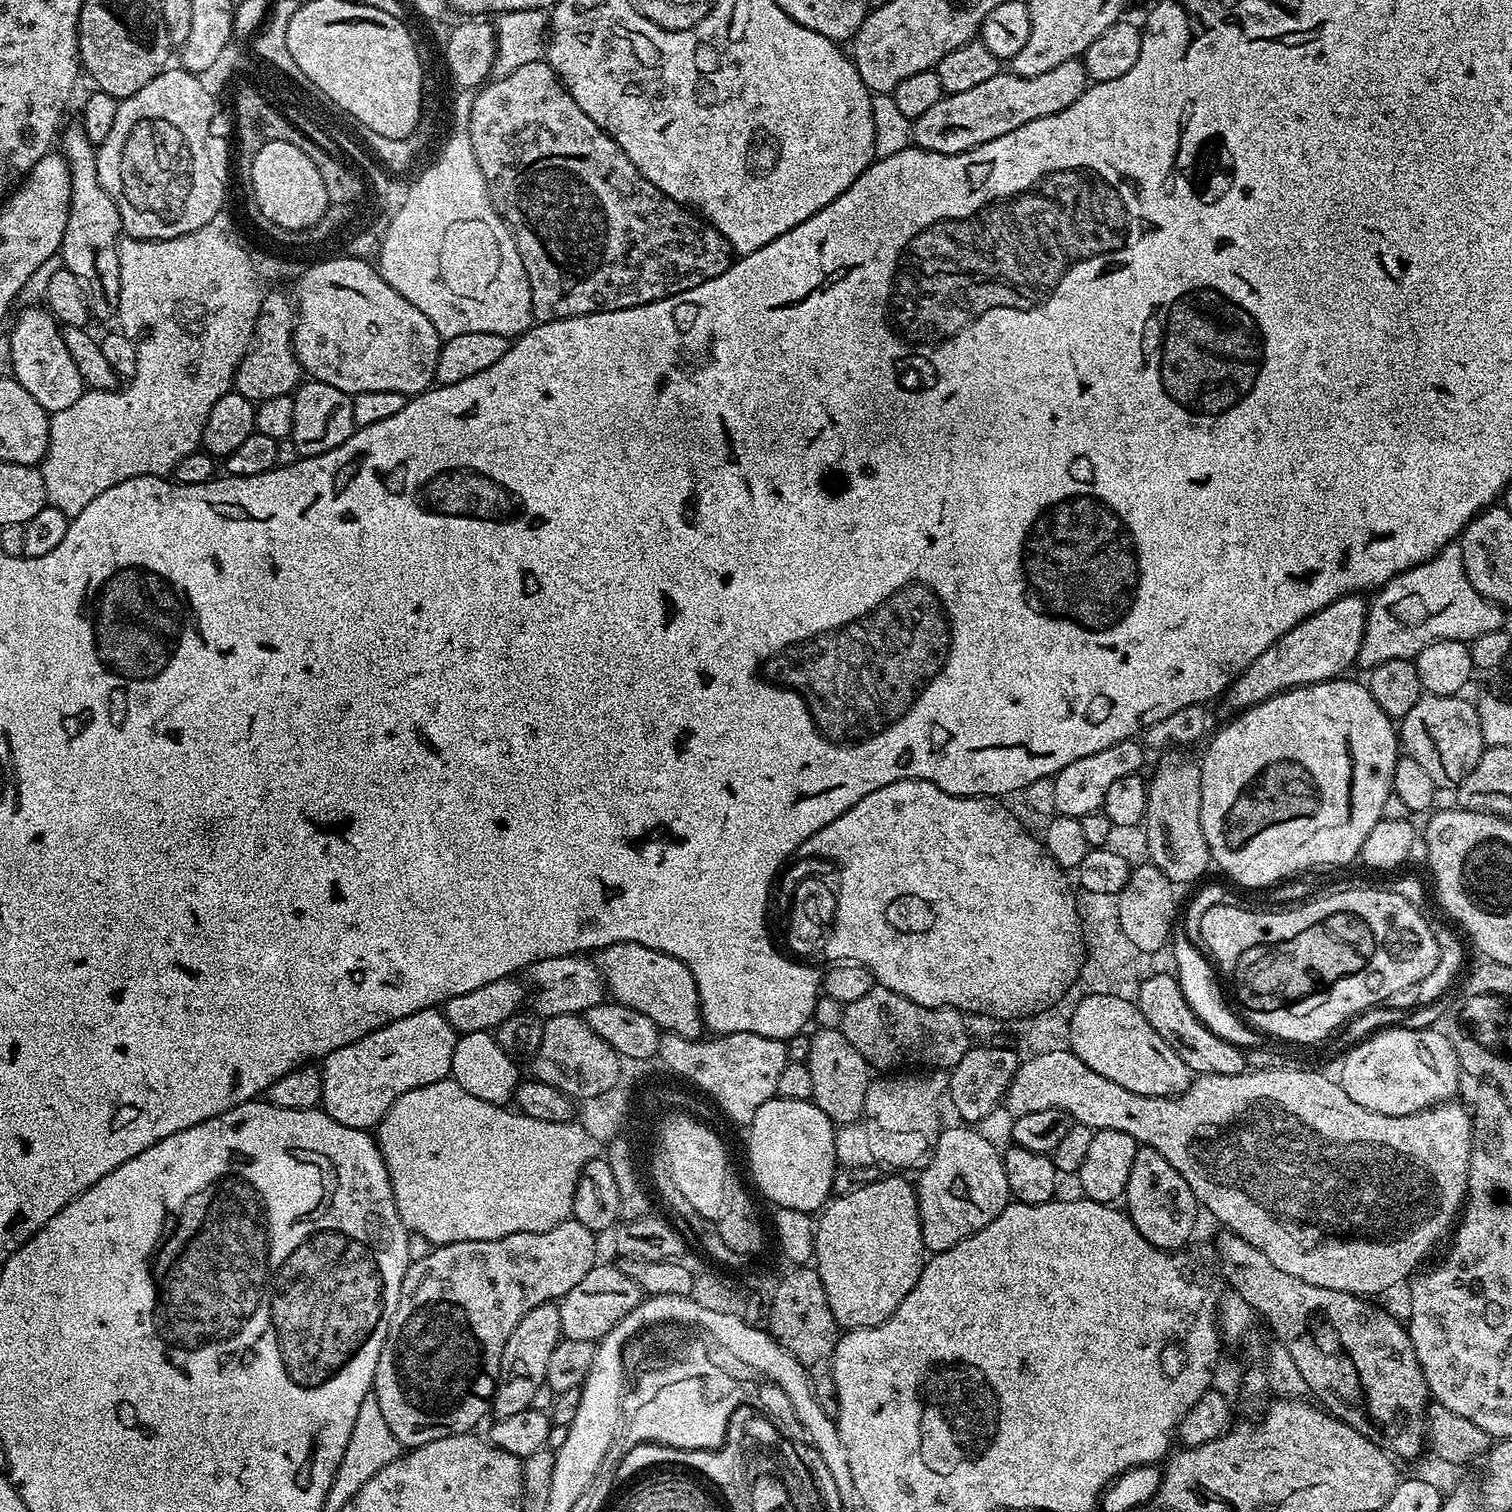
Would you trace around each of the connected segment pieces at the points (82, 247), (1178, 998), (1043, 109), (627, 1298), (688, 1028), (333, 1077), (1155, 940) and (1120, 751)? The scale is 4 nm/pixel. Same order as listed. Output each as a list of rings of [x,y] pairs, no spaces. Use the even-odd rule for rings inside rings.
[[[72,122],[68,129],[58,136],[58,148],[70,170],[70,206],[66,218],[66,234],[58,253],[62,266],[74,274],[78,286],[82,286],[88,311],[93,317],[108,320],[120,310],[120,267],[118,266],[118,246],[122,239],[118,206],[106,194],[102,182],[98,182],[96,165],[97,149],[86,138],[79,123]]]
[[[1153,975],[1142,984],[1136,1005],[1155,1032],[1174,1050],[1194,1074],[1238,1074],[1245,1071],[1245,1053],[1214,1034],[1194,1014],[1179,988],[1175,976]]]
[[[1083,59],[1067,60],[1046,74],[1017,76],[1011,70],[1002,70],[994,78],[980,83],[970,90],[947,93],[933,108],[926,110],[912,125],[912,138],[917,148],[925,148],[938,154],[962,154],[1034,122],[1034,118],[1046,118],[1066,110],[1089,87],[1088,72]]]
[[[597,1262],[590,1274],[586,1274],[586,1278],[582,1278],[582,1282],[578,1282],[578,1286],[574,1286],[574,1290],[570,1290],[570,1294],[558,1302],[562,1333],[569,1340],[598,1342],[617,1322],[626,1318],[630,1310],[637,1308],[641,1299],[640,1287],[626,1274],[622,1274],[619,1266]]]
[[[615,944],[599,949],[594,956],[594,967],[604,981],[607,995],[615,1003],[630,1006],[638,1014],[646,1014],[664,1032],[676,1032],[687,1040],[699,1041],[705,1031],[700,1015],[698,986],[694,974],[678,958],[650,950],[641,944]]]
[[[427,1008],[334,1050],[324,1057],[320,1068],[323,1112],[342,1126],[375,1129],[402,1094],[451,1077],[457,1035],[443,1011]]]
[[[1151,862],[1136,864],[1118,897],[1118,918],[1122,932],[1139,950],[1157,952],[1169,947],[1176,920],[1176,892],[1173,882]]]
[[[1139,739],[1119,740],[1106,750],[1098,750],[1098,754],[1086,754],[1086,758],[1078,758],[1070,762],[1062,771],[1051,777],[1054,782],[1054,806],[1061,816],[1082,817],[1091,812],[1103,809],[1106,790],[1118,778],[1135,776],[1144,764],[1144,752],[1140,749]]]

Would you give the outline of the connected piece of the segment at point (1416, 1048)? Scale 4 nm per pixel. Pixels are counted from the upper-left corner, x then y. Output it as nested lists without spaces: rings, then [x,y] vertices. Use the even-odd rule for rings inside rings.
[[[1386,1027],[1357,1044],[1352,1059],[1344,1060],[1339,1067],[1338,1083],[1358,1106],[1391,1116],[1414,1114],[1451,1101],[1462,1081],[1454,1046],[1433,1027]]]

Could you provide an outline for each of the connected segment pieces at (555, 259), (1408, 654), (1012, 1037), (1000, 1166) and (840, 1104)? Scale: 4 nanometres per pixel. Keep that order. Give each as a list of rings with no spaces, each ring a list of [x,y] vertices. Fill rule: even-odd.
[[[543,59],[538,62],[526,62],[526,66],[518,66],[514,74],[485,83],[473,97],[468,133],[470,142],[474,146],[474,158],[478,158],[478,166],[486,178],[488,197],[492,199],[496,213],[502,217],[509,230],[512,231],[512,236],[518,246],[518,254],[522,258],[522,266],[526,266],[526,278],[530,282],[530,294],[532,295],[533,321],[545,324],[555,320],[565,320],[571,316],[626,310],[634,306],[658,302],[682,290],[690,290],[710,278],[718,278],[718,274],[722,274],[732,265],[734,253],[728,244],[728,239],[718,229],[701,219],[695,211],[685,210],[678,202],[662,194],[662,190],[658,190],[654,182],[645,178],[636,169],[634,162],[630,162],[630,158],[622,154],[618,142],[611,140],[604,133],[603,128],[590,122],[586,114],[582,114],[578,102],[570,98],[570,94],[554,74],[554,70]]]
[[[1459,543],[1447,544],[1434,558],[1406,569],[1371,597],[1362,634],[1359,667],[1371,670],[1382,662],[1412,660],[1435,640],[1470,642],[1478,638],[1478,634],[1490,634],[1490,630],[1504,628],[1504,616],[1505,609],[1482,598],[1482,594],[1470,586],[1470,578],[1466,578],[1462,566]]]
[[[1061,990],[1055,998],[1032,1012],[1019,1012],[1016,1016],[996,1016],[993,1012],[980,1012],[972,1008],[962,1013],[964,1025],[981,1045],[994,1048],[1013,1048],[1021,1061],[1047,1056],[1058,1051],[1072,1052],[1070,1046],[1070,1022],[1074,1007],[1074,996],[1069,990]]]
[[[945,1127],[932,1150],[932,1156],[919,1169],[920,1177],[915,1177],[914,1180],[922,1238],[925,1249],[932,1254],[950,1250],[950,1246],[958,1246],[958,1242],[982,1230],[982,1226],[990,1226],[990,1222],[994,1222],[994,1218],[998,1218],[998,1214],[1002,1214],[1002,1210],[1010,1202],[1008,1179],[1001,1149],[996,1149],[982,1133],[975,1132],[972,1129],[975,1127],[960,1127],[964,1128]]]
[[[821,1028],[813,1033],[806,1057],[810,1079],[814,1082],[811,1101],[832,1119],[833,1125],[855,1124],[864,1115],[870,1065],[864,1061],[862,1054],[858,1054],[858,1050],[854,1050],[854,1046],[850,1046],[839,1028]]]

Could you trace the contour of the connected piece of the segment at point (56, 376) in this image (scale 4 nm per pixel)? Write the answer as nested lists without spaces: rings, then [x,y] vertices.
[[[39,307],[22,309],[20,317],[12,324],[12,330],[7,333],[10,356],[13,358],[11,375],[20,383],[22,390],[26,390],[26,394],[30,394],[34,402],[38,402],[38,406],[42,406],[51,414],[58,410],[66,410],[66,406],[74,406],[74,402],[78,402],[78,398],[84,395],[86,385],[82,374],[78,374],[78,366],[74,366],[74,358],[70,358],[70,350],[66,350],[61,325],[47,307]]]

